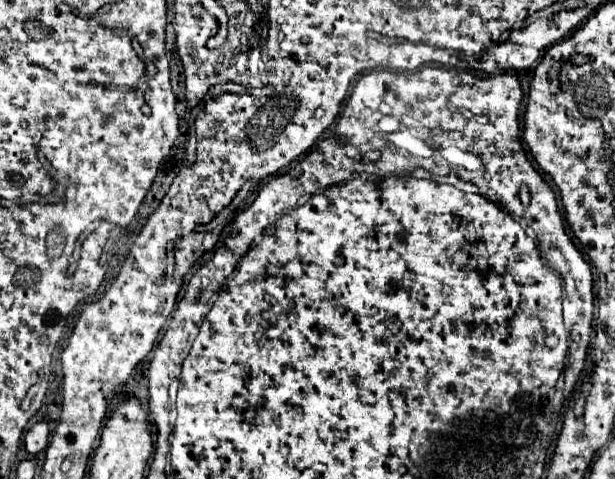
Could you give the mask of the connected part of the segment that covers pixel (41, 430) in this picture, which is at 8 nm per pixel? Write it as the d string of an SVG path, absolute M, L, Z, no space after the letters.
M37 422L25 434L25 450L29 454L37 454L47 446L47 440L49 440L49 424L47 422Z

